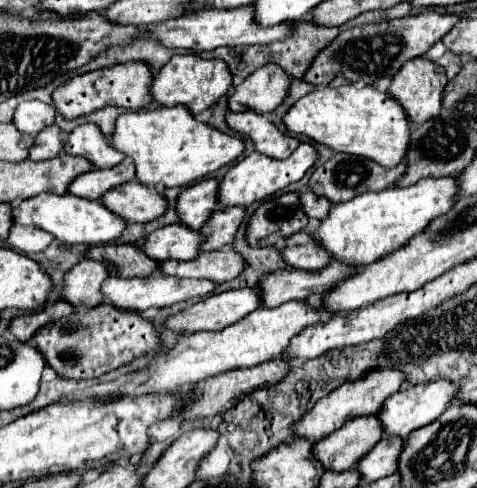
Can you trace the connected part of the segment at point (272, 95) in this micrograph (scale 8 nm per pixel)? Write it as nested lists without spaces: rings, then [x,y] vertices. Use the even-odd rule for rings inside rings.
[[[265,65],[251,73],[227,99],[229,111],[251,109],[261,115],[269,115],[281,105],[289,91],[289,77],[277,69],[277,65]]]

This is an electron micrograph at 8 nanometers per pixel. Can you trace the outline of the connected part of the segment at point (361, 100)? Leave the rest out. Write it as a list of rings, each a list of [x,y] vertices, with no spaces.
[[[347,83],[339,89],[317,87],[301,97],[283,117],[283,125],[291,135],[305,135],[315,143],[323,143],[335,153],[367,157],[383,167],[399,165],[409,147],[409,119],[397,101],[371,85]]]

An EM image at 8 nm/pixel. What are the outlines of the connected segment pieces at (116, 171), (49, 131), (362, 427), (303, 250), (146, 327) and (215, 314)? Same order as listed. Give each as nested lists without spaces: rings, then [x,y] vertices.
[[[123,161],[115,167],[109,169],[91,169],[89,173],[79,175],[75,181],[69,185],[69,193],[85,199],[99,199],[107,189],[117,187],[125,181],[133,179],[133,163]]]
[[[55,125],[45,127],[45,129],[41,129],[41,133],[37,133],[35,143],[29,149],[29,159],[31,161],[43,161],[43,159],[57,157],[61,153],[61,145],[63,145],[61,129]]]
[[[359,415],[341,429],[327,435],[315,445],[315,457],[325,469],[347,471],[361,461],[383,437],[381,421],[375,415]]]
[[[297,233],[285,241],[285,245],[279,249],[281,259],[293,267],[293,269],[303,269],[303,271],[319,271],[321,267],[327,267],[331,261],[313,245],[313,237],[309,233]]]
[[[105,303],[89,309],[87,313],[73,311],[67,317],[51,321],[49,325],[41,327],[31,337],[31,341],[39,349],[39,353],[45,357],[45,363],[51,369],[55,369],[57,375],[63,377],[63,379],[93,379],[93,377],[101,377],[101,375],[109,373],[111,369],[117,369],[119,365],[129,363],[133,357],[143,355],[145,351],[155,351],[161,345],[159,333],[155,331],[155,327],[153,327],[153,323],[149,319],[143,319],[139,313],[121,313],[119,309],[113,309],[111,305],[105,305]]]
[[[231,289],[219,295],[211,295],[175,315],[171,315],[163,325],[179,333],[197,331],[219,331],[227,325],[237,323],[253,309],[259,309],[261,301],[257,289]]]

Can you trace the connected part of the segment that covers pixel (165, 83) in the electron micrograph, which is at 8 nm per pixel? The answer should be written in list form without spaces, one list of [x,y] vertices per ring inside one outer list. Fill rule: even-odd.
[[[195,53],[187,55],[175,55],[167,65],[161,67],[159,73],[153,73],[149,93],[153,101],[159,103],[159,107],[175,107],[185,105],[193,113],[201,113],[213,103],[217,103],[231,87],[231,73],[227,65],[221,59],[201,59]]]

